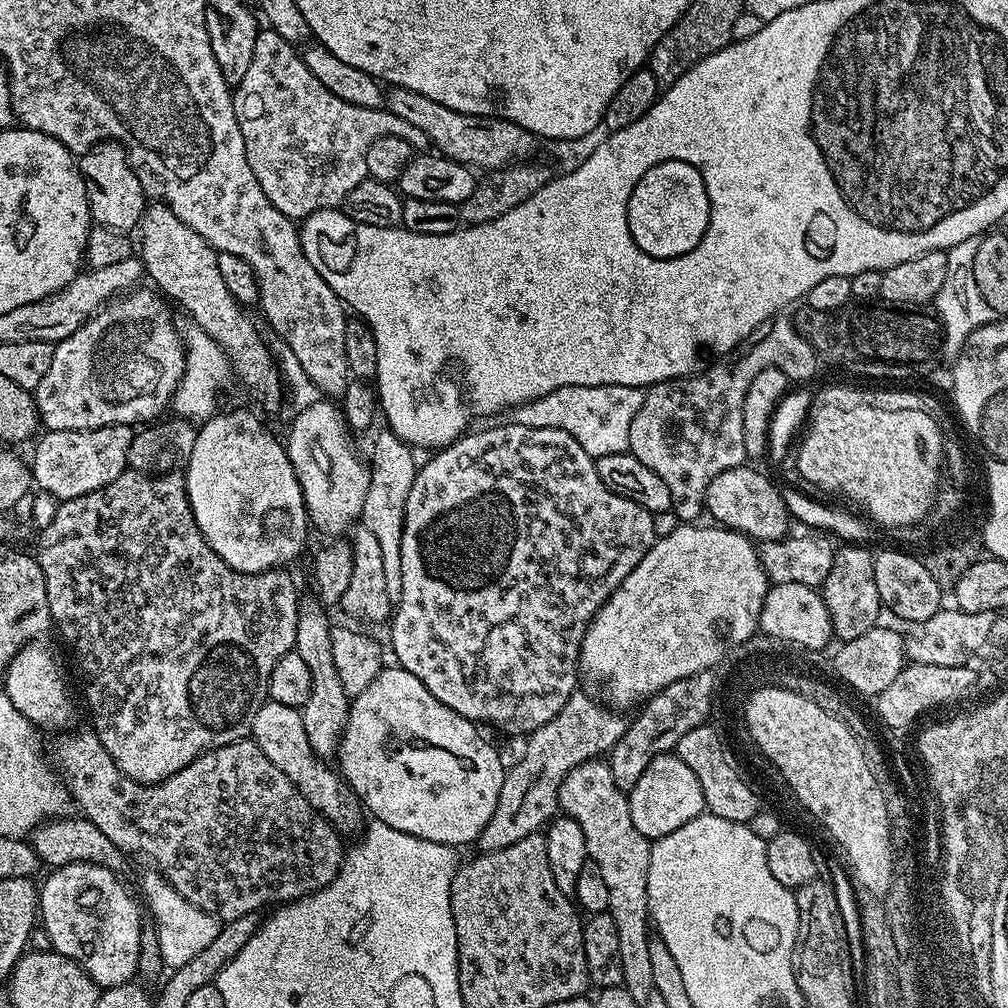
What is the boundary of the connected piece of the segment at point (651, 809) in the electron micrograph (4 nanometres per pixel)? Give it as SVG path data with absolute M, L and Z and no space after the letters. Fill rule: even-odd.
M665 754L654 758L646 770L642 770L642 778L634 782L632 791L627 793L630 806L630 818L638 834L642 834L650 842L662 839L666 834L674 834L686 822L698 818L704 811L702 786L698 786L698 777L674 754Z

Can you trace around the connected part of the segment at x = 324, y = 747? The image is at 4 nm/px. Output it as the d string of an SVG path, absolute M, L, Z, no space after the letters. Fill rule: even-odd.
M316 598L313 600L305 599L301 603L294 649L298 654L302 654L306 666L310 669L310 698L306 698L302 709L302 722L306 722L306 738L310 738L310 746L321 758L332 758L337 755L340 747L340 735L344 733L350 707L350 697L342 686L342 678L338 678L338 669L334 667L334 654L330 647L330 634L334 624L333 621L328 621L327 611L329 612L329 609Z

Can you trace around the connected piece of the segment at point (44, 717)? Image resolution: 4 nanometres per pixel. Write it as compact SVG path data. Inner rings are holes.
M44 642L25 644L24 648L12 659L10 666L6 670L6 674L2 677L2 684L4 684L4 688L2 688L3 695L8 696L10 702L14 702L14 706L18 706L20 713L37 729L71 729L73 727L72 719L76 716L76 704L72 701L71 690L68 689L68 672L64 669L63 662L46 645L40 643Z

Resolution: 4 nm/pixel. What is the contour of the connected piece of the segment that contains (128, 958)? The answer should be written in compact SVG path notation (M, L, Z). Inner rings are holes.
M71 864L49 871L44 884L38 888L38 916L42 927L50 934L53 949L66 958L78 962L90 974L90 978L101 990L122 986L137 975L140 939L144 933L145 921L140 921L141 901L128 893L121 877L115 872L93 864Z

